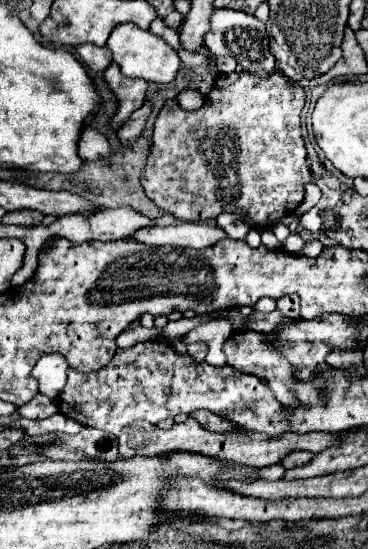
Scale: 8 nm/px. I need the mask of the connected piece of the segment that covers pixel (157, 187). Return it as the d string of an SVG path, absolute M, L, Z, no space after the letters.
M248 70L218 74L198 110L186 112L176 100L168 100L154 122L150 154L142 170L142 186L148 198L174 218L190 222L214 220L222 212L248 210L252 226L266 228L282 216L292 214L304 198L304 184L312 180L300 132L304 102L304 88L292 86L282 74L274 72L268 78L260 78Z

